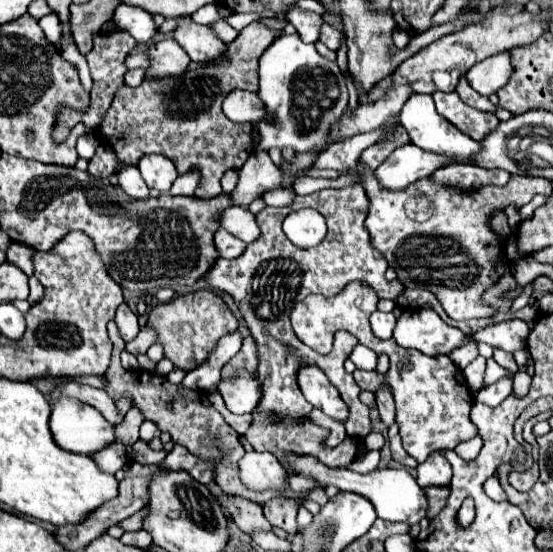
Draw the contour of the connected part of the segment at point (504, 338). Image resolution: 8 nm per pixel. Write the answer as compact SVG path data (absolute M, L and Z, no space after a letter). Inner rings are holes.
M511 319L511 321L503 321L503 323L497 323L497 325L489 325L481 331L477 331L473 335L473 339L479 343L479 341L485 341L489 343L491 347L501 347L505 351L519 351L519 349L525 349L527 347L527 337L529 337L529 325L525 325L525 321L521 319Z

